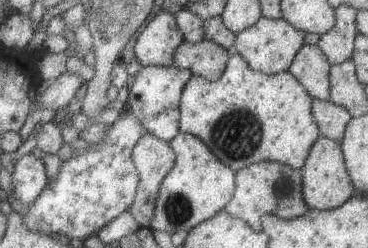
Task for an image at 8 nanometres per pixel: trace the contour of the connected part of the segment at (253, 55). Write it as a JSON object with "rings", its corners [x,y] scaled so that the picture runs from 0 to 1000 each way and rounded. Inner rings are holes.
{"rings":[[[707,69],[685,105],[639,137],[633,198],[690,290],[742,302],[783,282],[799,222],[826,177],[821,165],[826,141],[826,125],[788,105],[769,73],[726,77]]]}

